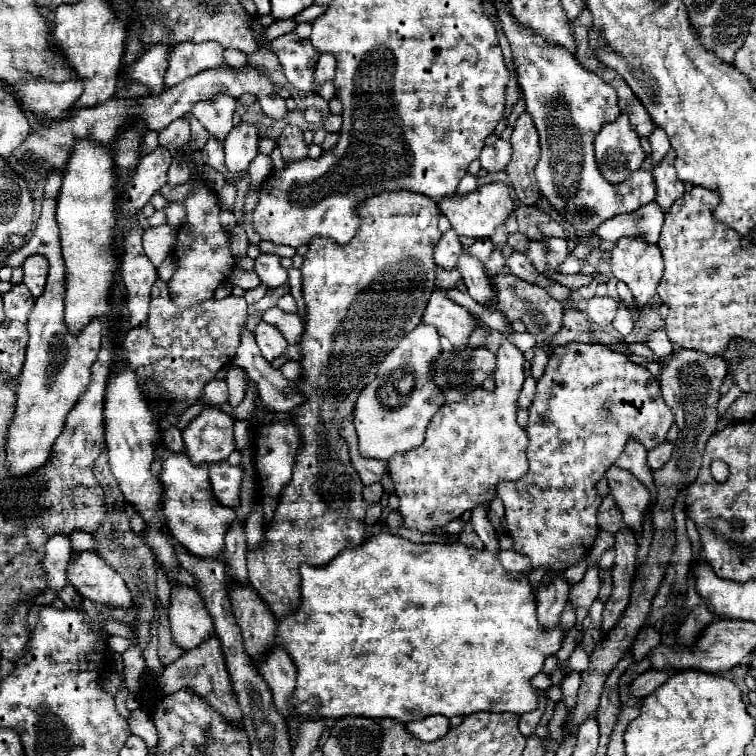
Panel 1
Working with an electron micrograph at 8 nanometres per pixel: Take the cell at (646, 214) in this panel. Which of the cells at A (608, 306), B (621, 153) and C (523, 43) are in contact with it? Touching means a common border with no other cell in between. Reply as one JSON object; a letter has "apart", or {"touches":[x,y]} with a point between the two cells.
{"A":"apart","B":"apart","C":{"touches":[625,212]}}

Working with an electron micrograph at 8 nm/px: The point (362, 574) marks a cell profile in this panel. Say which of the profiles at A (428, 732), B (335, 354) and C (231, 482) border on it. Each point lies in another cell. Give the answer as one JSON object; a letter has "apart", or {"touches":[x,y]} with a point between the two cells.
{"A":{"touches":[427,716]},"B":{"touches":[316,566]},"C":"apart"}

